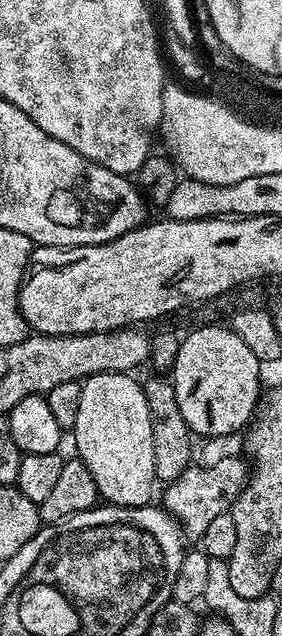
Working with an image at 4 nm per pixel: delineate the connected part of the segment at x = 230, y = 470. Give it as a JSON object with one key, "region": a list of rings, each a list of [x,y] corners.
{"region":[[[221,457],[210,465],[193,463],[185,469],[183,475],[179,475],[179,479],[164,486],[163,508],[177,520],[186,538],[199,539],[212,521],[232,510],[237,502],[237,496],[245,490],[245,483],[249,480],[251,472],[250,466],[242,461],[237,457]]]}

